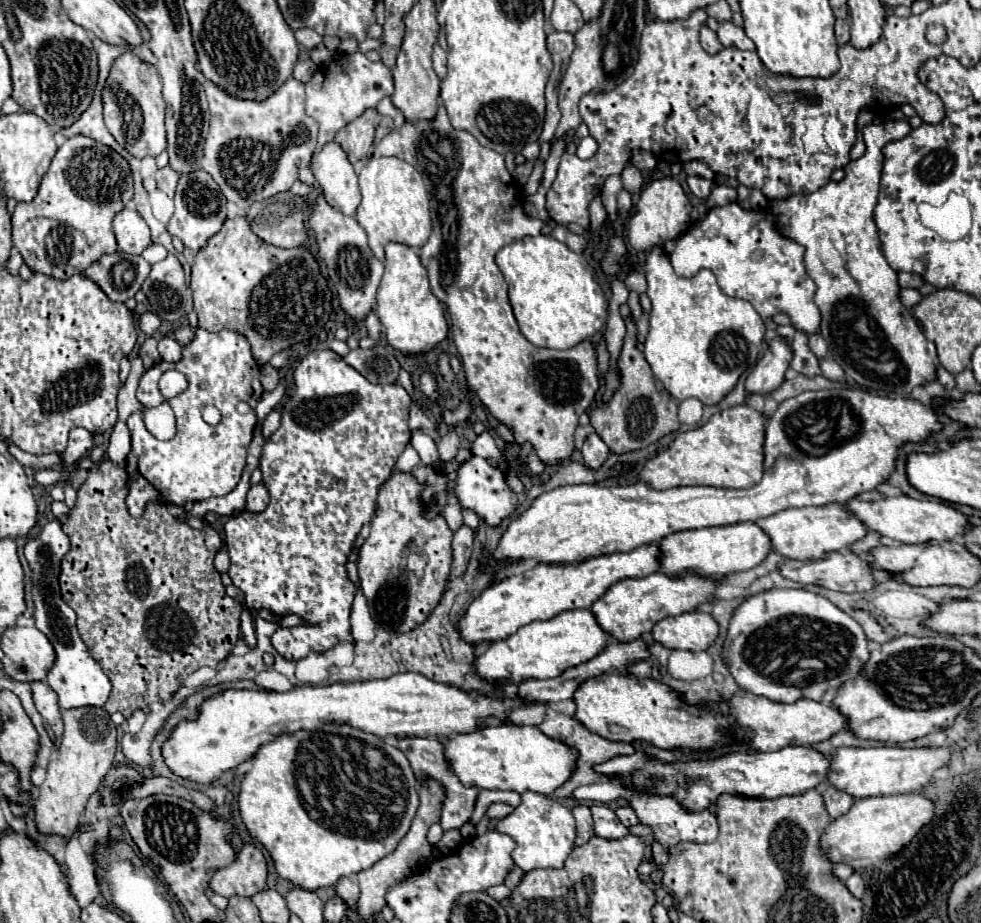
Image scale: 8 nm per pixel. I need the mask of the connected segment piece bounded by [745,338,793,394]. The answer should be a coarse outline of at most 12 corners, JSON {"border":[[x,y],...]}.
{"border":[[769,344],[745,380],[747,394],[769,394],[783,384],[791,348]]}

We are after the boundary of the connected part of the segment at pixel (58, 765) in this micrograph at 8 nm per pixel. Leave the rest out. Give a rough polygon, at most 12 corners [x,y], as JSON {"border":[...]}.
{"border":[[105,708],[61,710],[65,732],[35,802],[69,838],[113,768]]}

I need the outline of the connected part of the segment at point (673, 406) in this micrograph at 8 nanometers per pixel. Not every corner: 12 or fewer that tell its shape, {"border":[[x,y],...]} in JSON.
{"border":[[637,326],[617,358],[621,386],[591,408],[617,454],[679,428],[677,402],[657,388]]}

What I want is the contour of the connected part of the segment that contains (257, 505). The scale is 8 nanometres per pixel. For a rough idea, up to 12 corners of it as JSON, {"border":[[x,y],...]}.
{"border":[[255,484],[247,494],[247,510],[261,512],[269,504],[267,486]]}

